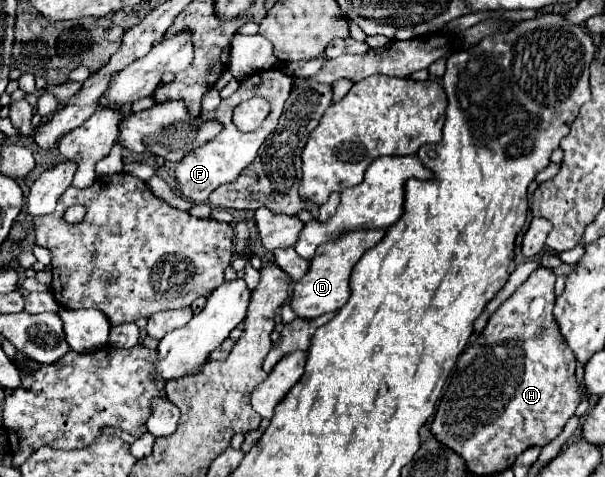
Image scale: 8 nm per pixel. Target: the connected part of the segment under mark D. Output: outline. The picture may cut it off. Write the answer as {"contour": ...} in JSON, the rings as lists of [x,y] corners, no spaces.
{"contour":[[[357,229],[357,231],[347,231],[339,239],[333,239],[329,243],[317,247],[317,253],[311,259],[309,271],[293,287],[291,307],[297,313],[297,317],[313,319],[323,313],[339,311],[351,295],[349,279],[351,279],[351,271],[353,271],[355,263],[361,259],[361,255],[365,251],[375,247],[383,239],[383,235],[385,235],[385,229]]]}

